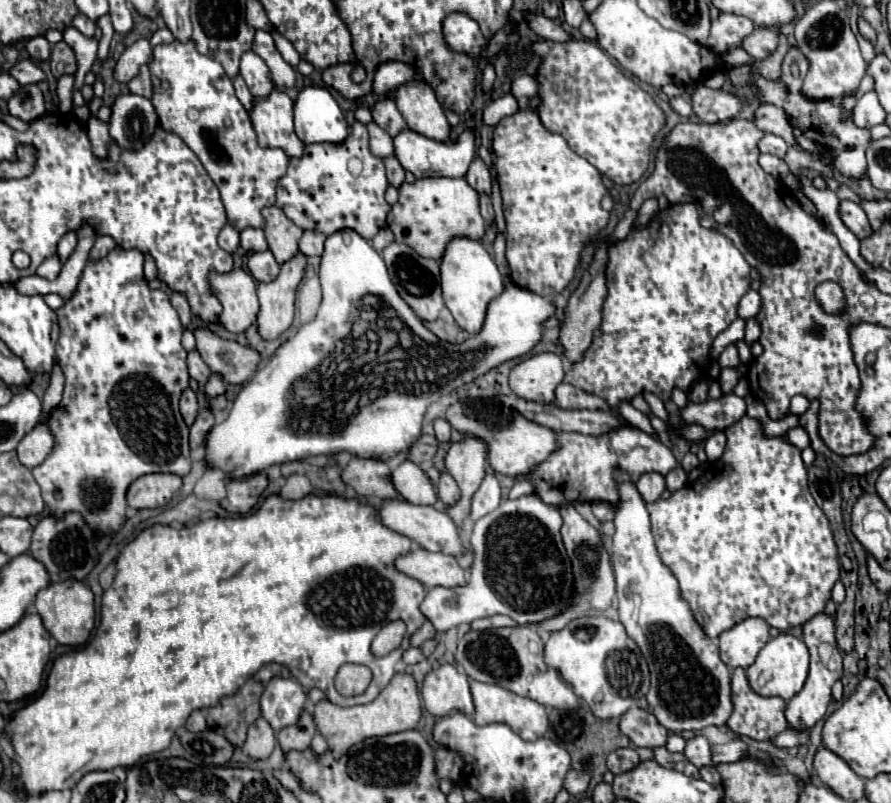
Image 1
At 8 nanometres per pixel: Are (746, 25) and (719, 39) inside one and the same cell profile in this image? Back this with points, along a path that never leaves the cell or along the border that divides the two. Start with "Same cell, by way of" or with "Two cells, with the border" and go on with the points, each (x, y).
Same cell, by way of (738, 30), (721, 28)

